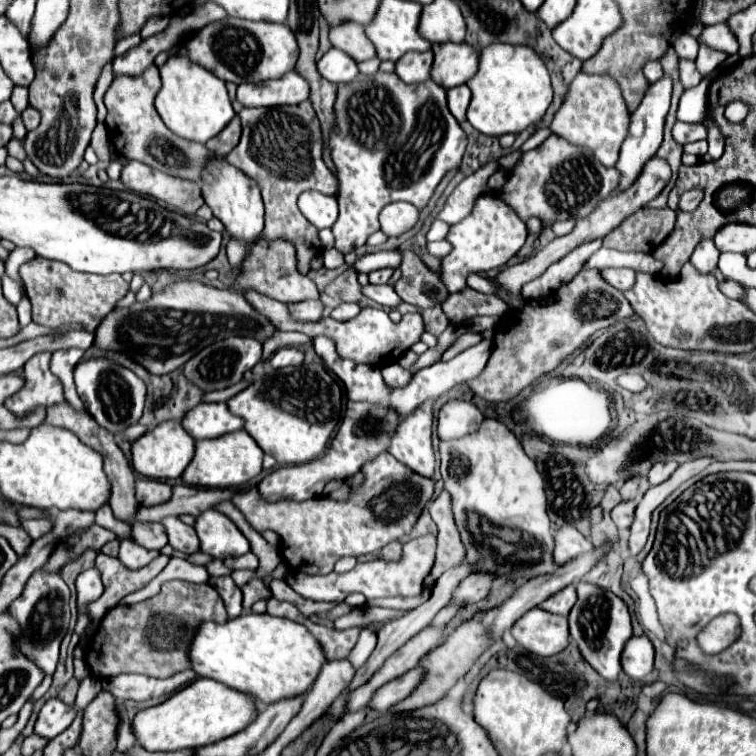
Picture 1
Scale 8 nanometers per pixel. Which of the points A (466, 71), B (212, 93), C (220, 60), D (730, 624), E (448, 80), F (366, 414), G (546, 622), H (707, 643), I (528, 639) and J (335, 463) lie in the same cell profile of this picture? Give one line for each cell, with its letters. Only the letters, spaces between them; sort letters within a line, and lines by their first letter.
A E
B
C
D H
F J
G I

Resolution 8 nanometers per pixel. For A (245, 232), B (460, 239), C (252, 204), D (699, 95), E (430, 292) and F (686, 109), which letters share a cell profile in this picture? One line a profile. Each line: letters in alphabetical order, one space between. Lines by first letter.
A C
B
D F
E

